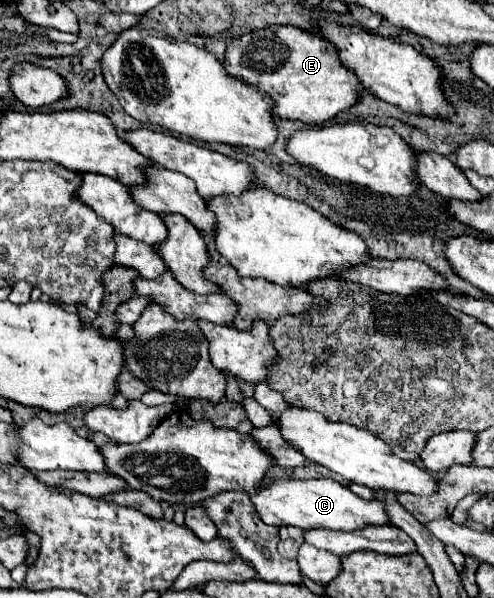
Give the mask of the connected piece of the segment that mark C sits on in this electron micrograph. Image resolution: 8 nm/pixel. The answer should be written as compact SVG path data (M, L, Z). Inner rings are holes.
M332 478L276 480L268 488L258 488L250 496L250 500L254 502L260 518L276 526L288 524L288 526L298 526L302 530L310 530L314 526L328 530L360 530L364 526L392 526L382 498L364 500L356 496L350 488L342 486Z

